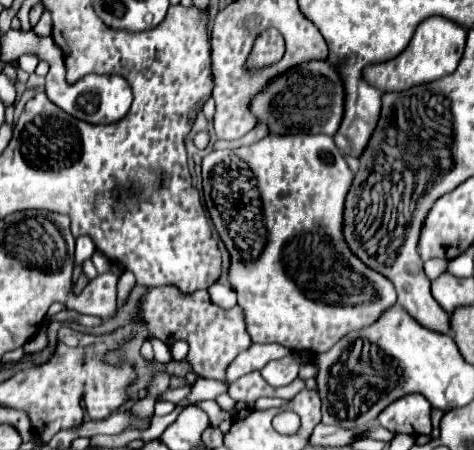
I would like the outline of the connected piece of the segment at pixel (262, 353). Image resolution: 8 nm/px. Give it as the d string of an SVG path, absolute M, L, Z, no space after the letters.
M253 344L253 348L241 352L229 366L227 366L227 378L239 378L243 374L249 374L251 370L261 370L267 362L279 360L289 356L291 350L283 348L279 344Z

